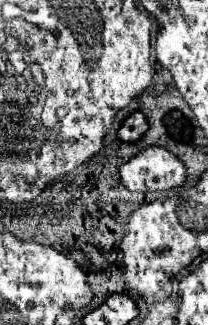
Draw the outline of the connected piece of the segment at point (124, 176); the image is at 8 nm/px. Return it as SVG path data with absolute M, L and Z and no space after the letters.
M149 146L121 164L119 180L127 190L169 190L185 182L185 166L165 148Z

